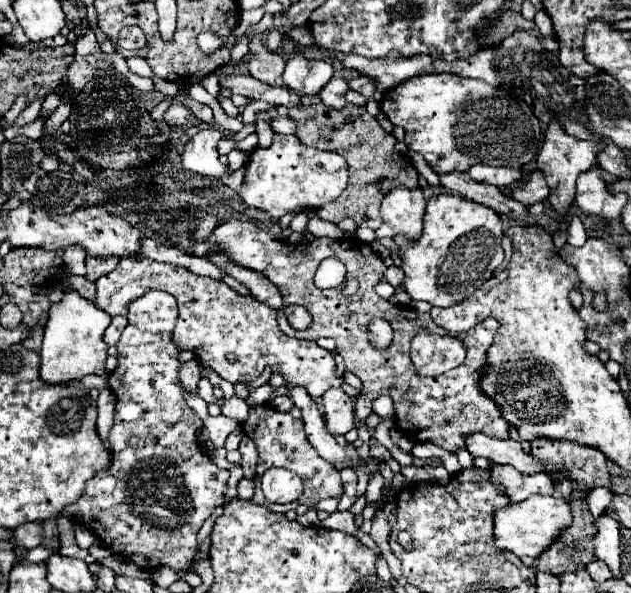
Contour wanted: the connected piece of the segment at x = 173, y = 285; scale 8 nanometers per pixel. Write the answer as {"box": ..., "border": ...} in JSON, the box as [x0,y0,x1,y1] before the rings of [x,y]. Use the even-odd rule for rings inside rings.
{"box":[96,257,342,399],"border":[[[142,257],[142,259],[120,259],[118,267],[112,273],[100,277],[96,281],[96,285],[98,285],[96,307],[108,311],[110,315],[126,315],[126,307],[130,305],[130,301],[138,299],[146,291],[162,289],[162,291],[170,293],[178,301],[178,309],[180,309],[178,325],[174,331],[174,343],[178,347],[182,347],[184,351],[192,351],[204,367],[212,367],[218,375],[222,375],[224,379],[228,379],[232,383],[252,381],[252,379],[260,377],[262,371],[270,365],[274,371],[284,375],[286,385],[306,387],[312,399],[320,399],[330,387],[342,387],[342,379],[336,375],[336,361],[334,361],[332,351],[318,347],[314,341],[302,341],[302,339],[284,335],[278,327],[278,321],[276,321],[276,309],[266,307],[264,303],[258,303],[254,297],[238,295],[222,281],[214,281],[210,277],[198,277],[198,275],[190,273],[186,267],[178,267],[178,265],[170,265],[170,263],[156,263],[156,261]],[[228,353],[236,353],[238,361],[230,363],[226,359]]]}

